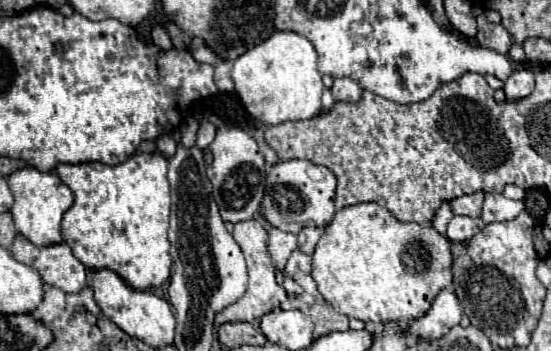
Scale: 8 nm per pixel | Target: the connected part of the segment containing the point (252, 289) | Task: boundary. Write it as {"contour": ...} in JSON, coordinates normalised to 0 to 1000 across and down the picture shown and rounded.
{"contour":[[[450,627],[450,632],[432,632],[432,638],[425,638],[421,672],[425,672],[425,684],[432,689],[432,701],[439,707],[443,729],[446,729],[454,798],[450,798],[450,821],[446,821],[443,843],[439,843],[432,860],[425,860],[425,866],[417,866],[414,877],[407,877],[403,889],[396,889],[392,906],[388,906],[388,917],[392,917],[392,923],[407,923],[407,917],[450,917],[450,923],[461,923],[461,929],[468,934],[468,929],[472,929],[472,906],[508,872],[508,855],[505,855],[505,821],[508,821],[508,815],[505,815],[505,803],[501,803],[501,764],[497,764],[497,752],[490,746],[486,718],[483,718],[486,661],[479,655],[479,644],[475,644],[468,627]]]}

